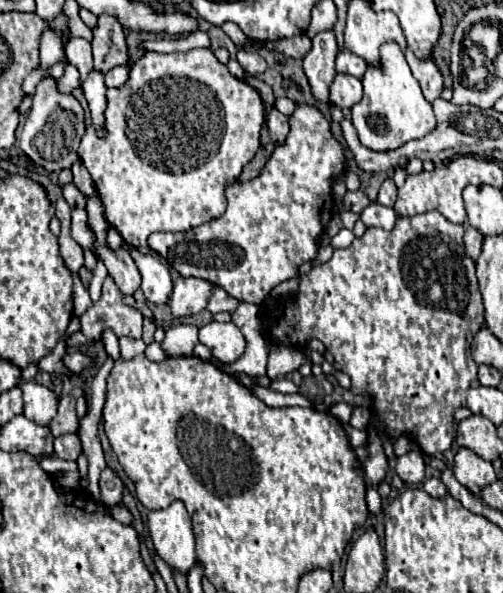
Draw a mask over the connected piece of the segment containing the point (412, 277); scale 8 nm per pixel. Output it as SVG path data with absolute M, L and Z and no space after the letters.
M436 210L426 212L426 214L418 214L418 216L412 216L412 218L398 218L394 230L390 230L390 232L386 232L382 228L368 228L362 238L356 238L352 242L350 248L334 250L332 258L326 264L320 264L320 266L312 268L308 274L304 274L302 280L300 280L298 292L292 298L288 298L276 312L272 312L276 318L272 318L270 320L272 324L268 324L268 326L270 326L270 336L272 336L274 342L304 348L310 338L318 338L326 346L326 350L332 352L334 362L340 366L340 370L350 376L350 380L352 380L350 390L354 394L368 396L372 400L372 412L384 424L384 432L378 432L376 426L366 428L366 432L368 432L368 444L366 444L368 458L362 466L364 466L364 480L366 480L368 486L376 488L378 482L384 480L384 476L386 476L388 462L386 462L386 454L384 454L384 448L382 448L382 442L384 442L382 434L388 434L392 442L396 438L400 438L400 434L412 434L412 438L416 438L416 442L424 450L424 454L428 454L428 456L442 454L452 446L452 440L454 440L454 410L466 406L464 394L468 392L468 388L478 386L478 378L476 378L478 366L472 360L472 356L468 354L468 344L470 344L470 336L474 336L484 324L484 304L482 304L482 296L480 296L478 282L476 282L476 264L464 252L464 240L462 238L464 238L464 226L448 222Z

